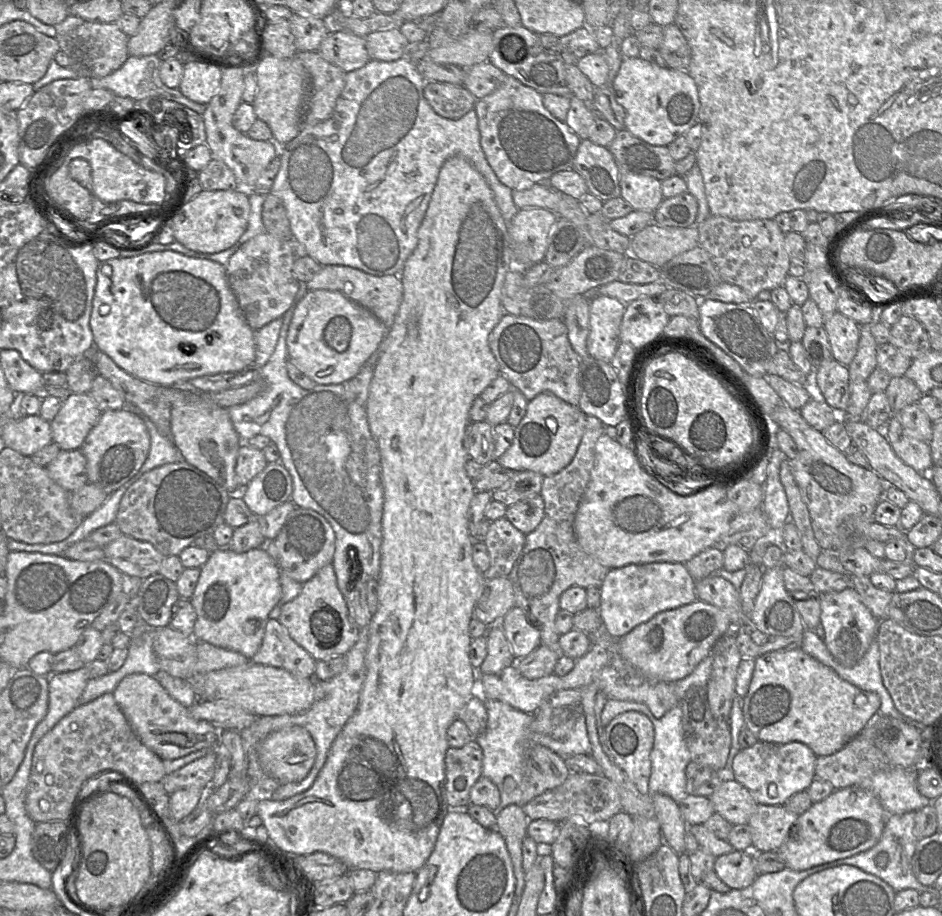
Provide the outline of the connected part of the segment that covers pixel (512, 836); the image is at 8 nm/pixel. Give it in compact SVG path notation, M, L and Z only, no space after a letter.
M510 804L496 816L496 830L505 840L515 875L515 897L521 897L525 887L525 872L522 866L522 842L527 836L529 819L522 807Z

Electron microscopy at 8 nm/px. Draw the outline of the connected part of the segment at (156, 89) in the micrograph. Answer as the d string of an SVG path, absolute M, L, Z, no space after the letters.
M157 55L129 56L125 63L103 78L90 78L91 88L106 89L114 93L115 96L128 97L134 101L141 101L150 96L162 97L170 101L185 105L196 113L203 115L206 105L198 104L185 97L178 88L169 88L159 76L161 60Z

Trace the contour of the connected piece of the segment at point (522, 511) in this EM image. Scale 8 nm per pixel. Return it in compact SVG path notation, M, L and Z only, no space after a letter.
M541 494L508 506L504 517L523 534L529 534L538 527L544 517L544 500Z

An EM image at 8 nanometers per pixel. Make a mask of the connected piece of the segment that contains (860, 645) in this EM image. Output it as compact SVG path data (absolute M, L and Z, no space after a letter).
M854 587L839 592L827 592L820 595L821 625L824 628L824 643L834 659L845 667L859 662L868 650L878 632L878 620L862 602Z

